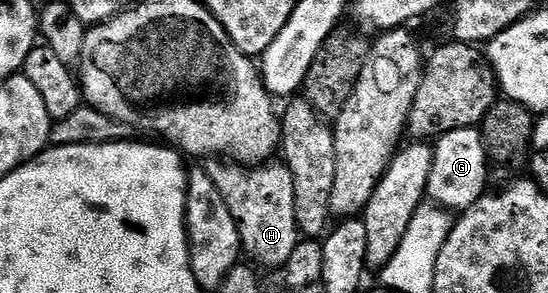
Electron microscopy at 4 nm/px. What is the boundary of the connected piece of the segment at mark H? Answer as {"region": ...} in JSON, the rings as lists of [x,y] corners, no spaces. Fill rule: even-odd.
{"region":[[[233,163],[230,166],[229,170],[216,170],[215,180],[222,195],[225,196],[225,202],[229,204],[229,209],[241,227],[241,244],[244,252],[248,256],[250,253],[254,257],[252,260],[258,266],[283,267],[287,259],[291,259],[291,251],[295,251],[299,240],[293,173],[287,167],[281,167],[281,169],[249,167],[244,170],[244,177],[241,174],[243,169],[240,164]],[[261,189],[265,189],[265,193]]]}

